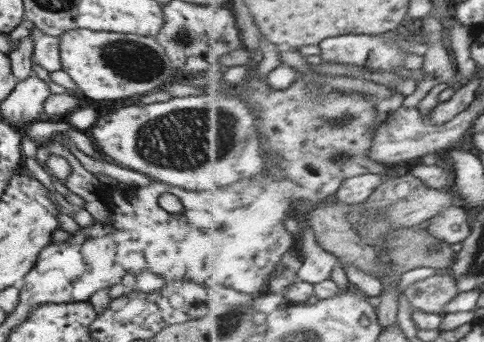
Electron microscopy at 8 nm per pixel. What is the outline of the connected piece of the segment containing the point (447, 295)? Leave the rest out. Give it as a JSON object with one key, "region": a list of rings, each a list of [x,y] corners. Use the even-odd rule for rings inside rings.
{"region":[[[448,272],[430,276],[410,286],[405,294],[416,310],[444,316],[444,308],[459,296],[458,280]]]}

